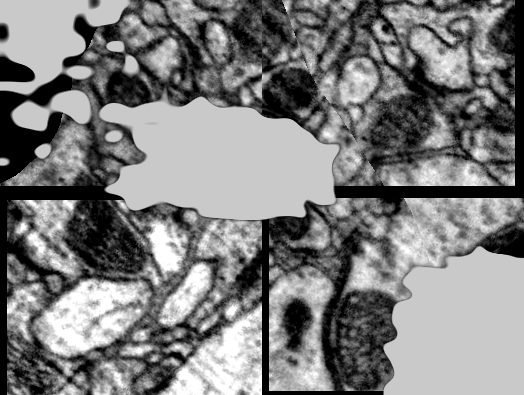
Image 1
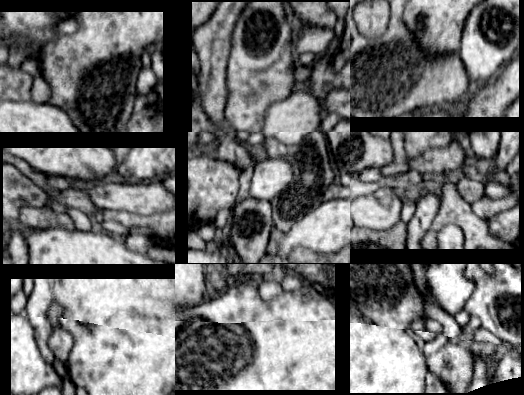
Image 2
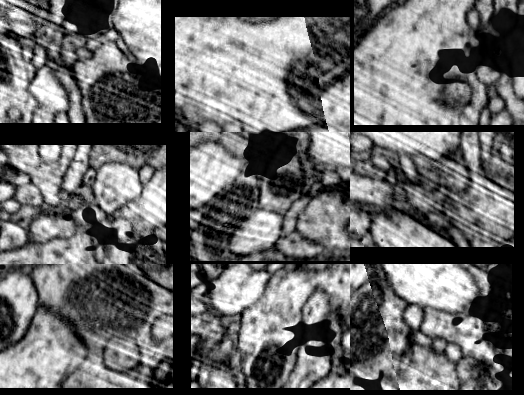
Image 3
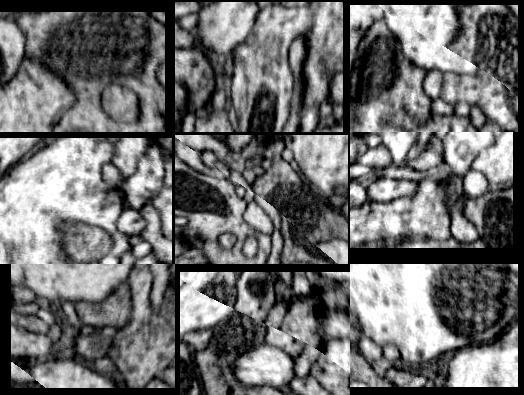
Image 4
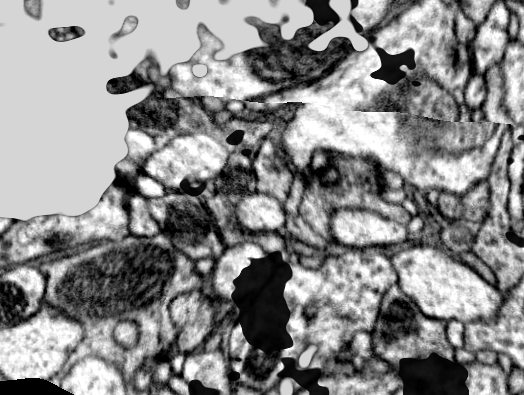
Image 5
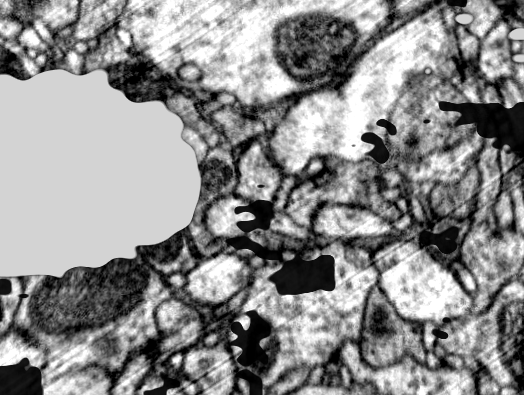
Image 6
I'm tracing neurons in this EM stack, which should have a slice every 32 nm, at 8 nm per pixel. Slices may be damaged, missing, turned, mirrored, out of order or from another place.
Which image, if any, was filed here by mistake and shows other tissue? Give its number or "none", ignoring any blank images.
none

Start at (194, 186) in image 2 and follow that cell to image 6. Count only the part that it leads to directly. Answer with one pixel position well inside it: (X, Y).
(358, 185)

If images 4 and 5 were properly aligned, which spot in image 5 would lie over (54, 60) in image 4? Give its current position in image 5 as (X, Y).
(75, 299)

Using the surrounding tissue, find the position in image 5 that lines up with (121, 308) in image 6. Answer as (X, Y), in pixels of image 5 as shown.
(142, 297)

